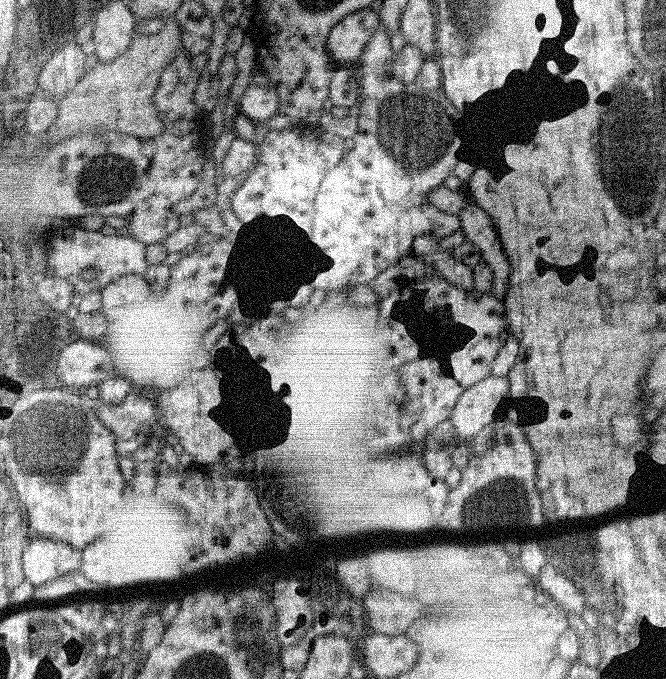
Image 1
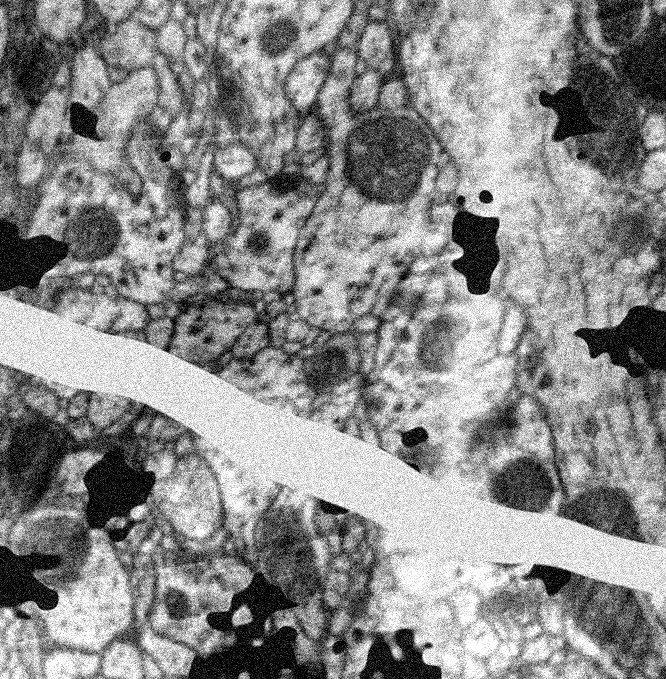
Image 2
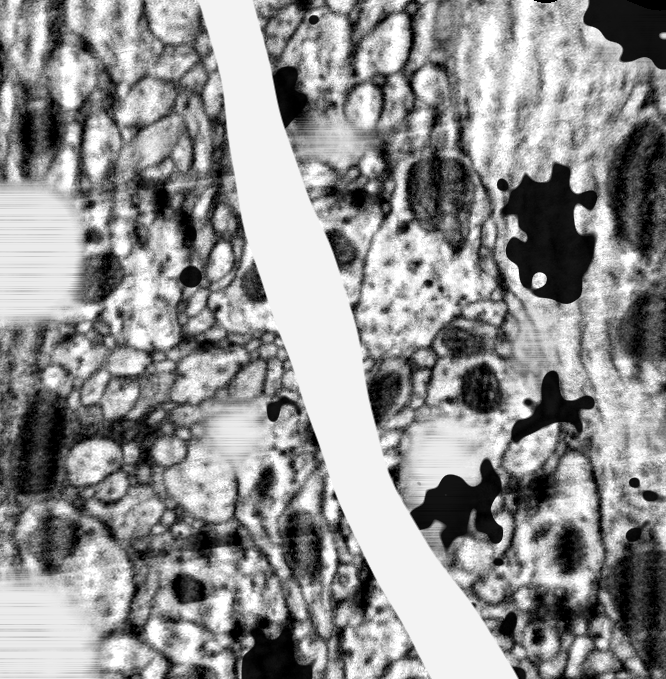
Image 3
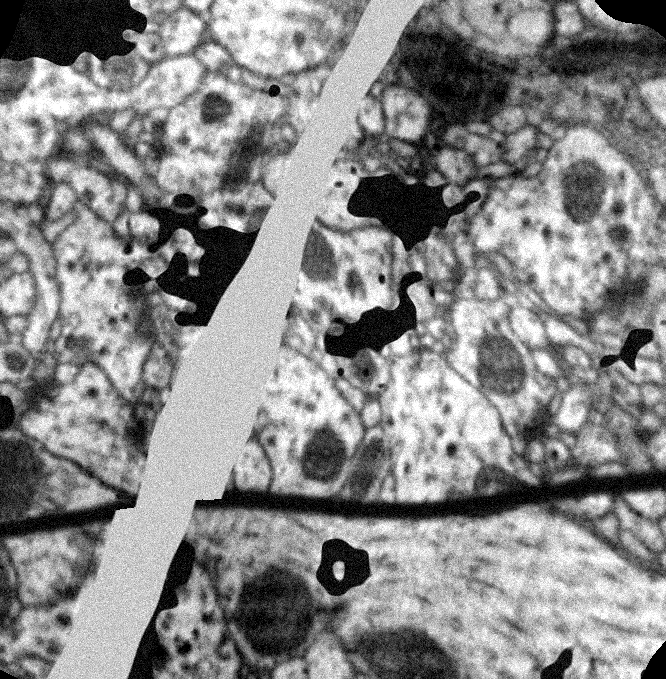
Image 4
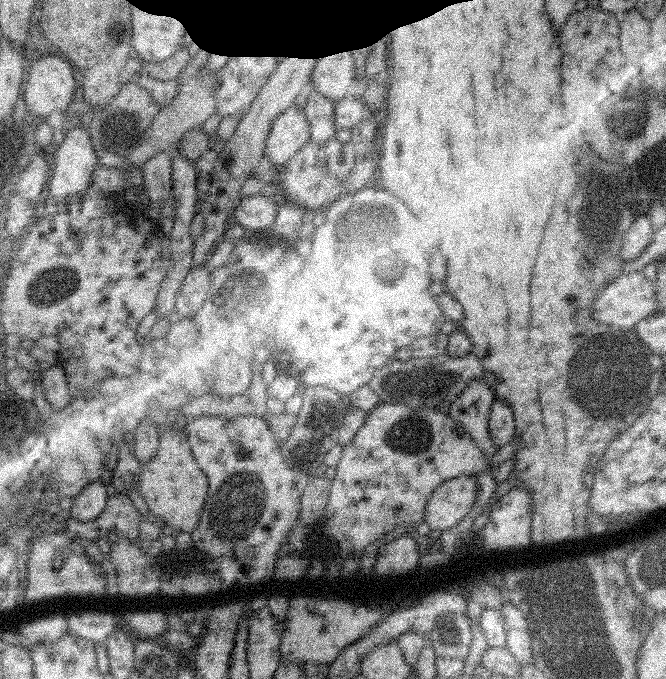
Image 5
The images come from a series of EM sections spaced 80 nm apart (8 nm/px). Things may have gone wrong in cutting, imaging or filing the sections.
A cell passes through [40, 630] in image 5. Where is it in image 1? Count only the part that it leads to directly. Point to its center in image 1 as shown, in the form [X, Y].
[44, 560]

